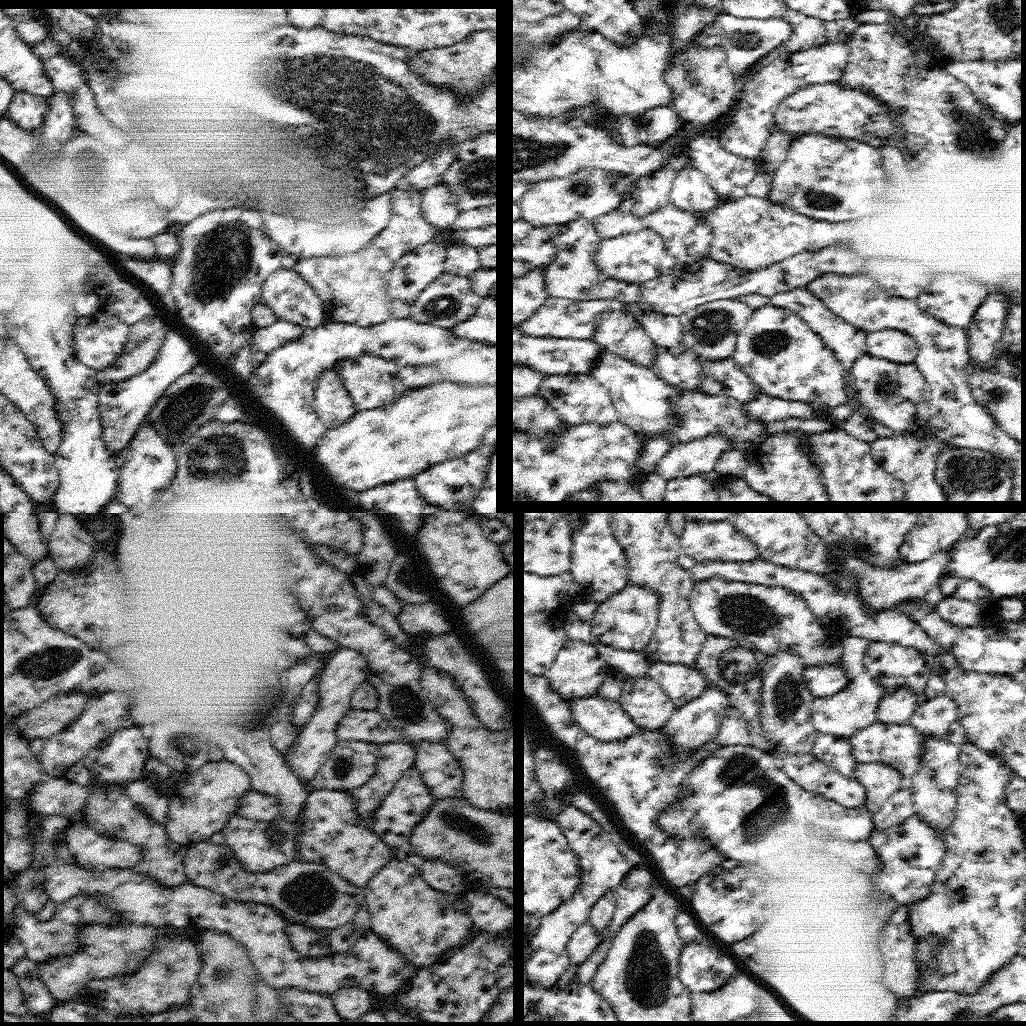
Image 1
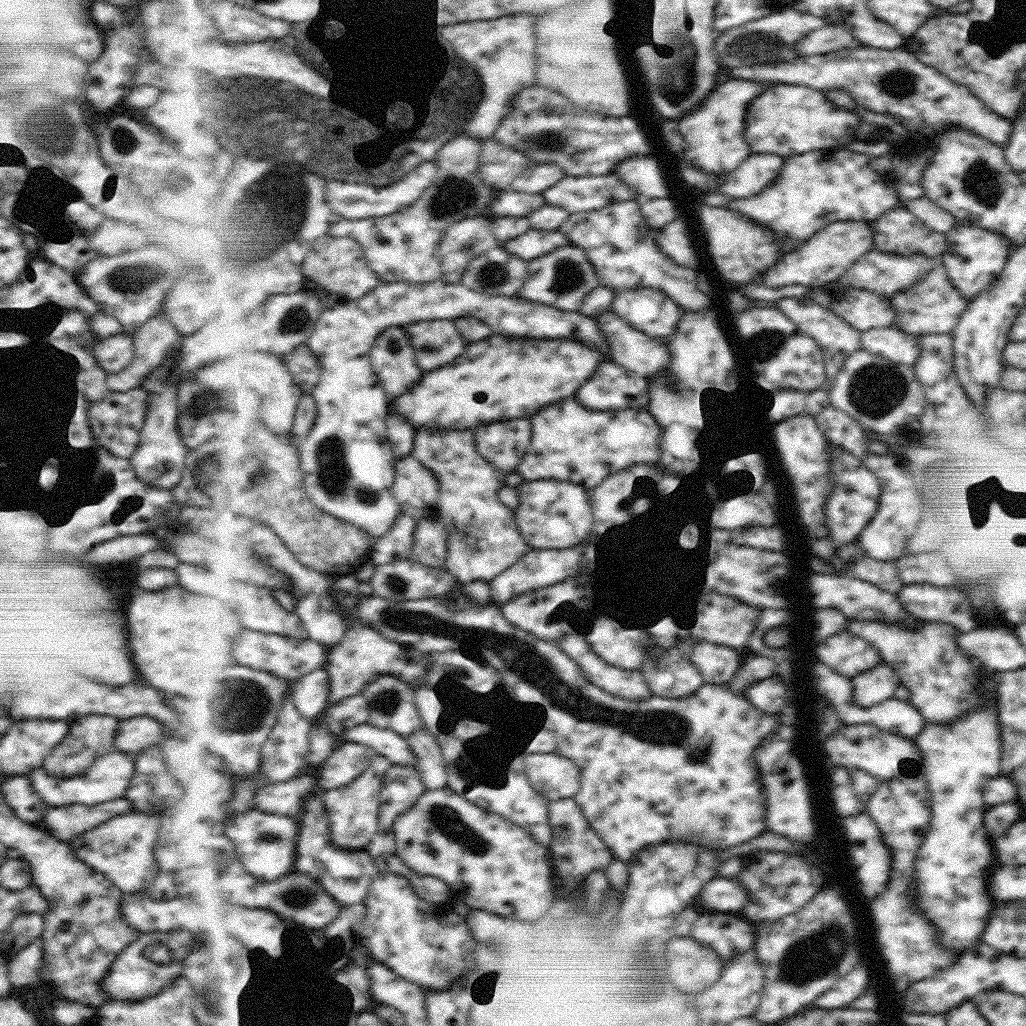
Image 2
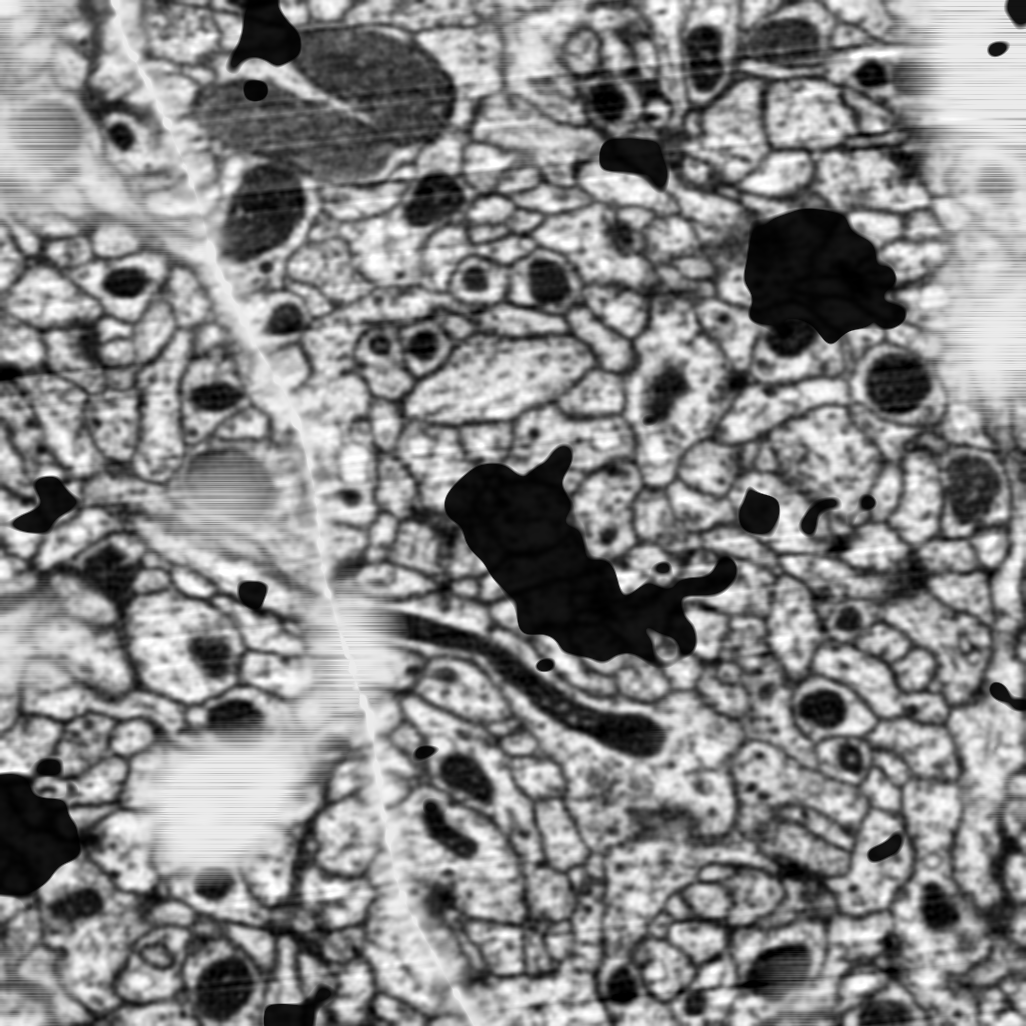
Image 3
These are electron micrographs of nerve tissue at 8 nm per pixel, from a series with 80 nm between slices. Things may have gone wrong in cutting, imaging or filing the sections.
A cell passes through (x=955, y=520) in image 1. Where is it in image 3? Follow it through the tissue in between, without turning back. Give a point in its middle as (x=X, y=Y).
(x=917, y=519)

